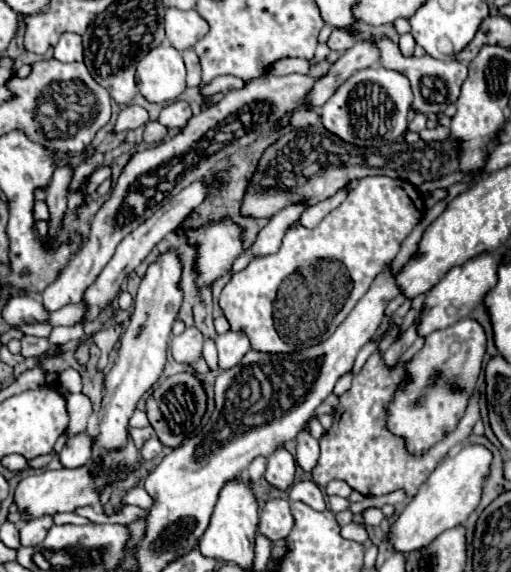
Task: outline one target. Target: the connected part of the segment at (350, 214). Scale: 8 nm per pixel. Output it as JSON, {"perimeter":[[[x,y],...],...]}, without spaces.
{"perimeter":[[[386,175],[356,181],[344,203],[330,211],[314,229],[292,225],[286,231],[278,253],[256,257],[244,271],[232,275],[220,295],[220,307],[230,323],[230,329],[242,329],[250,337],[252,349],[264,353],[292,353],[322,343],[348,317],[382,267],[398,255],[402,241],[422,219],[424,209],[422,191],[408,181]]]}

